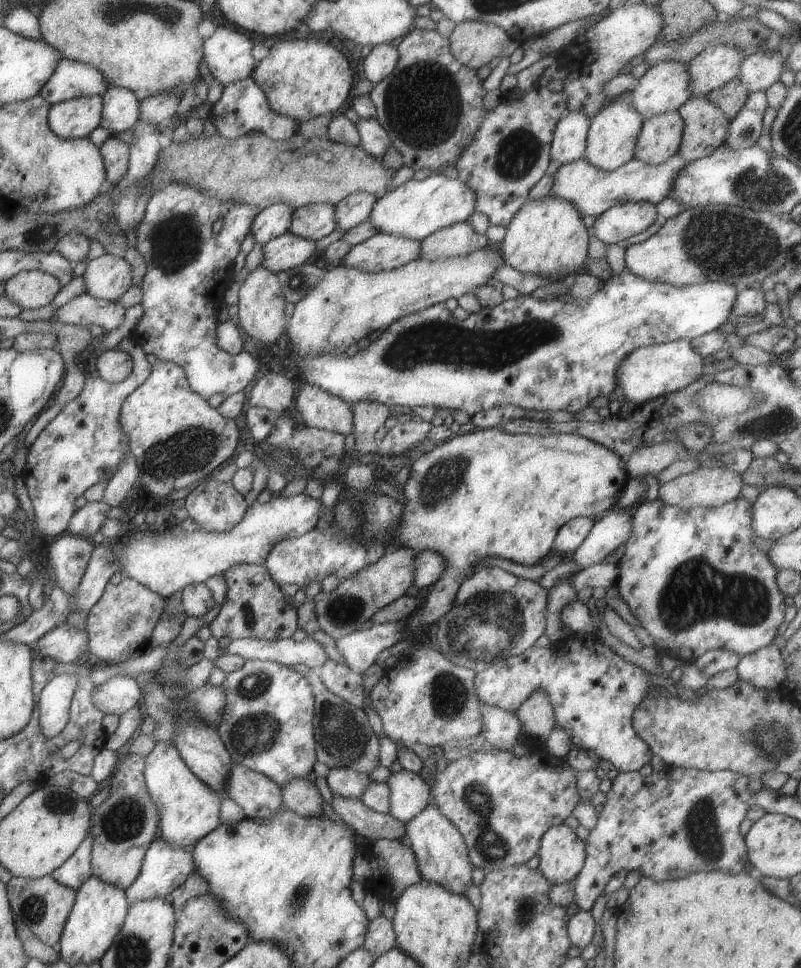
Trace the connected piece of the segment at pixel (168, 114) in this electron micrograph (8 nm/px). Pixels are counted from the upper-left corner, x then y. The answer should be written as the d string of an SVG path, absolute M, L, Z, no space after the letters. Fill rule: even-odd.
M160 92L160 94L149 96L141 101L139 120L157 125L169 122L176 115L180 100L180 96L170 92Z

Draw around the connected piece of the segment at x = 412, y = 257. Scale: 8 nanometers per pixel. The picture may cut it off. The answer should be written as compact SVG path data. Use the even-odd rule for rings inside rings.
M378 233L352 246L340 264L372 274L392 270L420 259L420 246L419 240Z

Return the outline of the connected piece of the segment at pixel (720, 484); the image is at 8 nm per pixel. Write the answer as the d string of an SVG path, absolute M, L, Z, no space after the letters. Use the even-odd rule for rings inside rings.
M701 466L698 470L680 475L670 482L659 485L659 499L666 504L684 509L694 507L718 508L718 506L740 497L740 492L744 485L742 475L732 469L728 469L728 467L706 468Z

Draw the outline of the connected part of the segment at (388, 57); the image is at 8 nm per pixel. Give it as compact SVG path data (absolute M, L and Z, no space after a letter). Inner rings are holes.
M393 43L373 46L363 63L366 78L372 85L378 84L396 68L399 58L400 54Z

